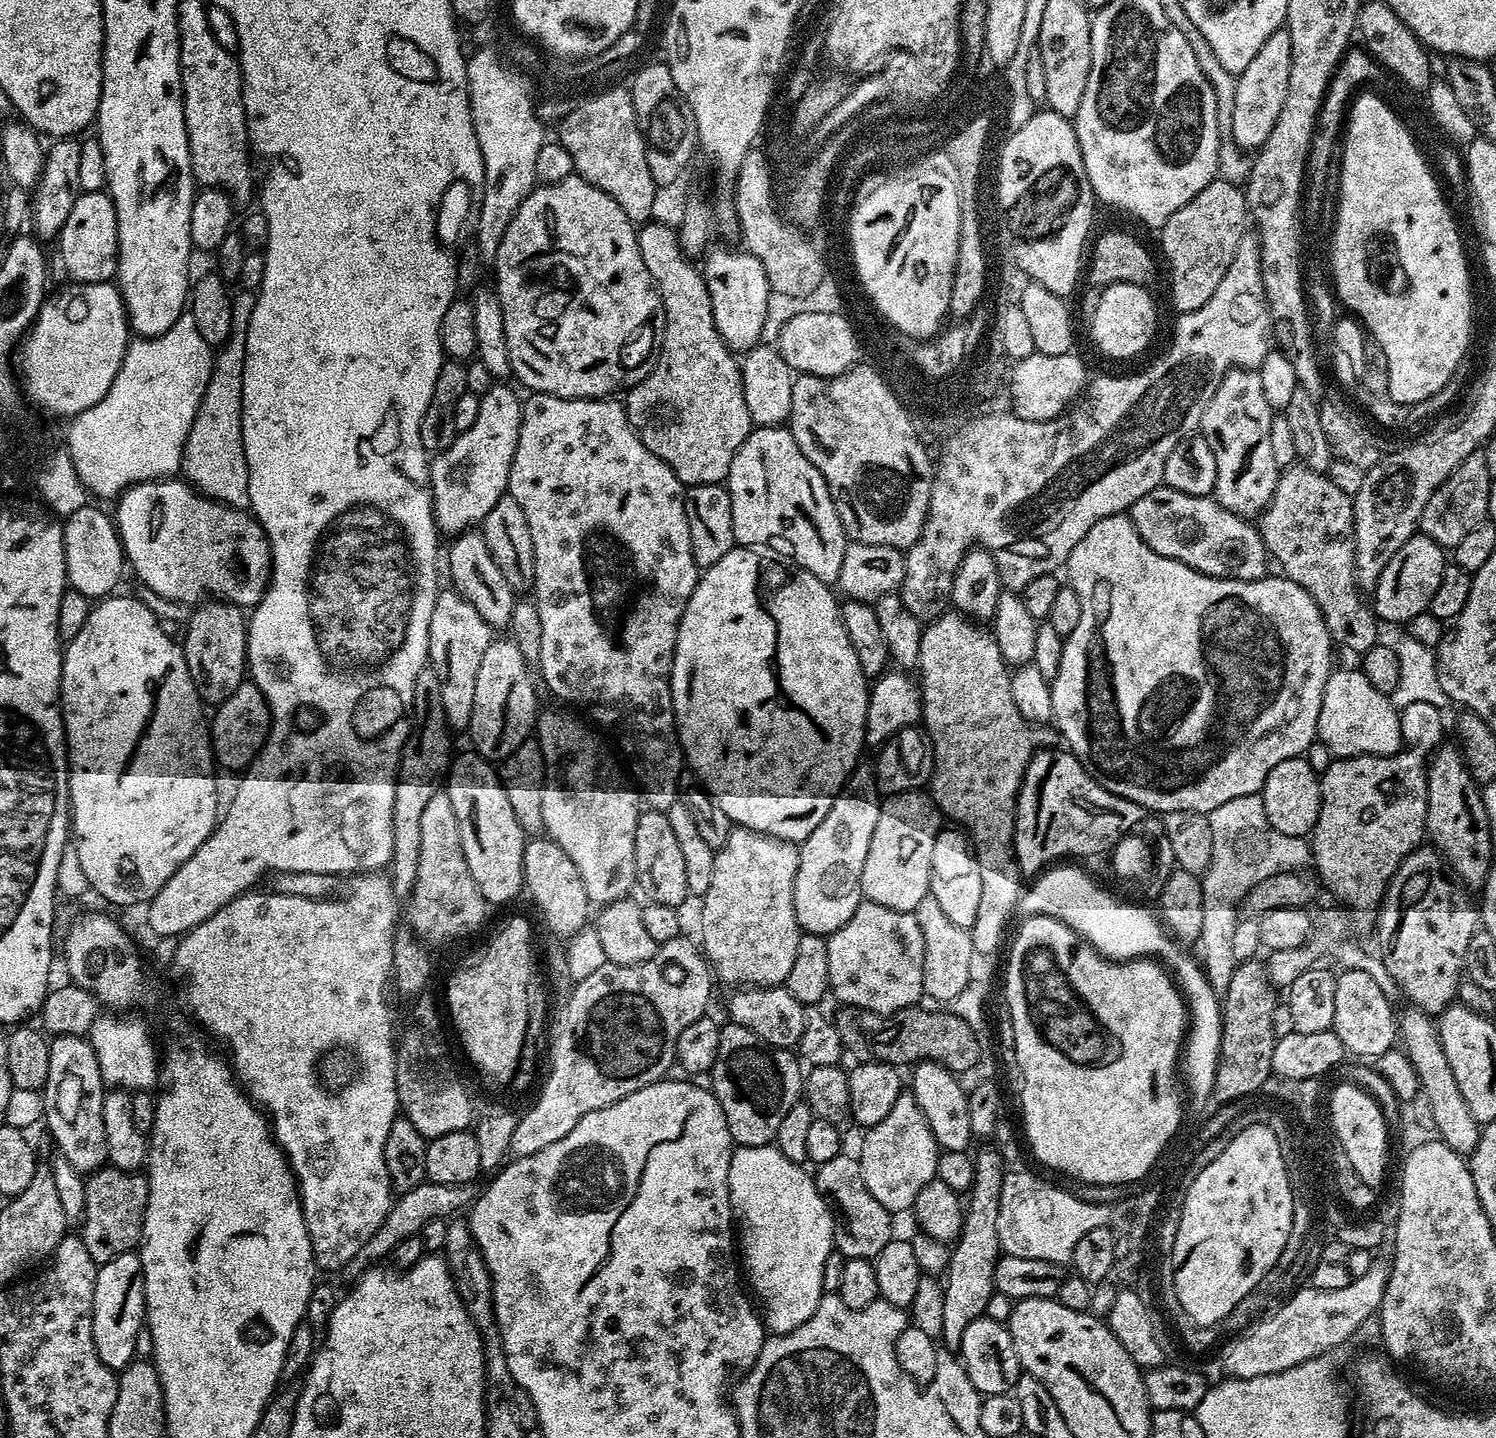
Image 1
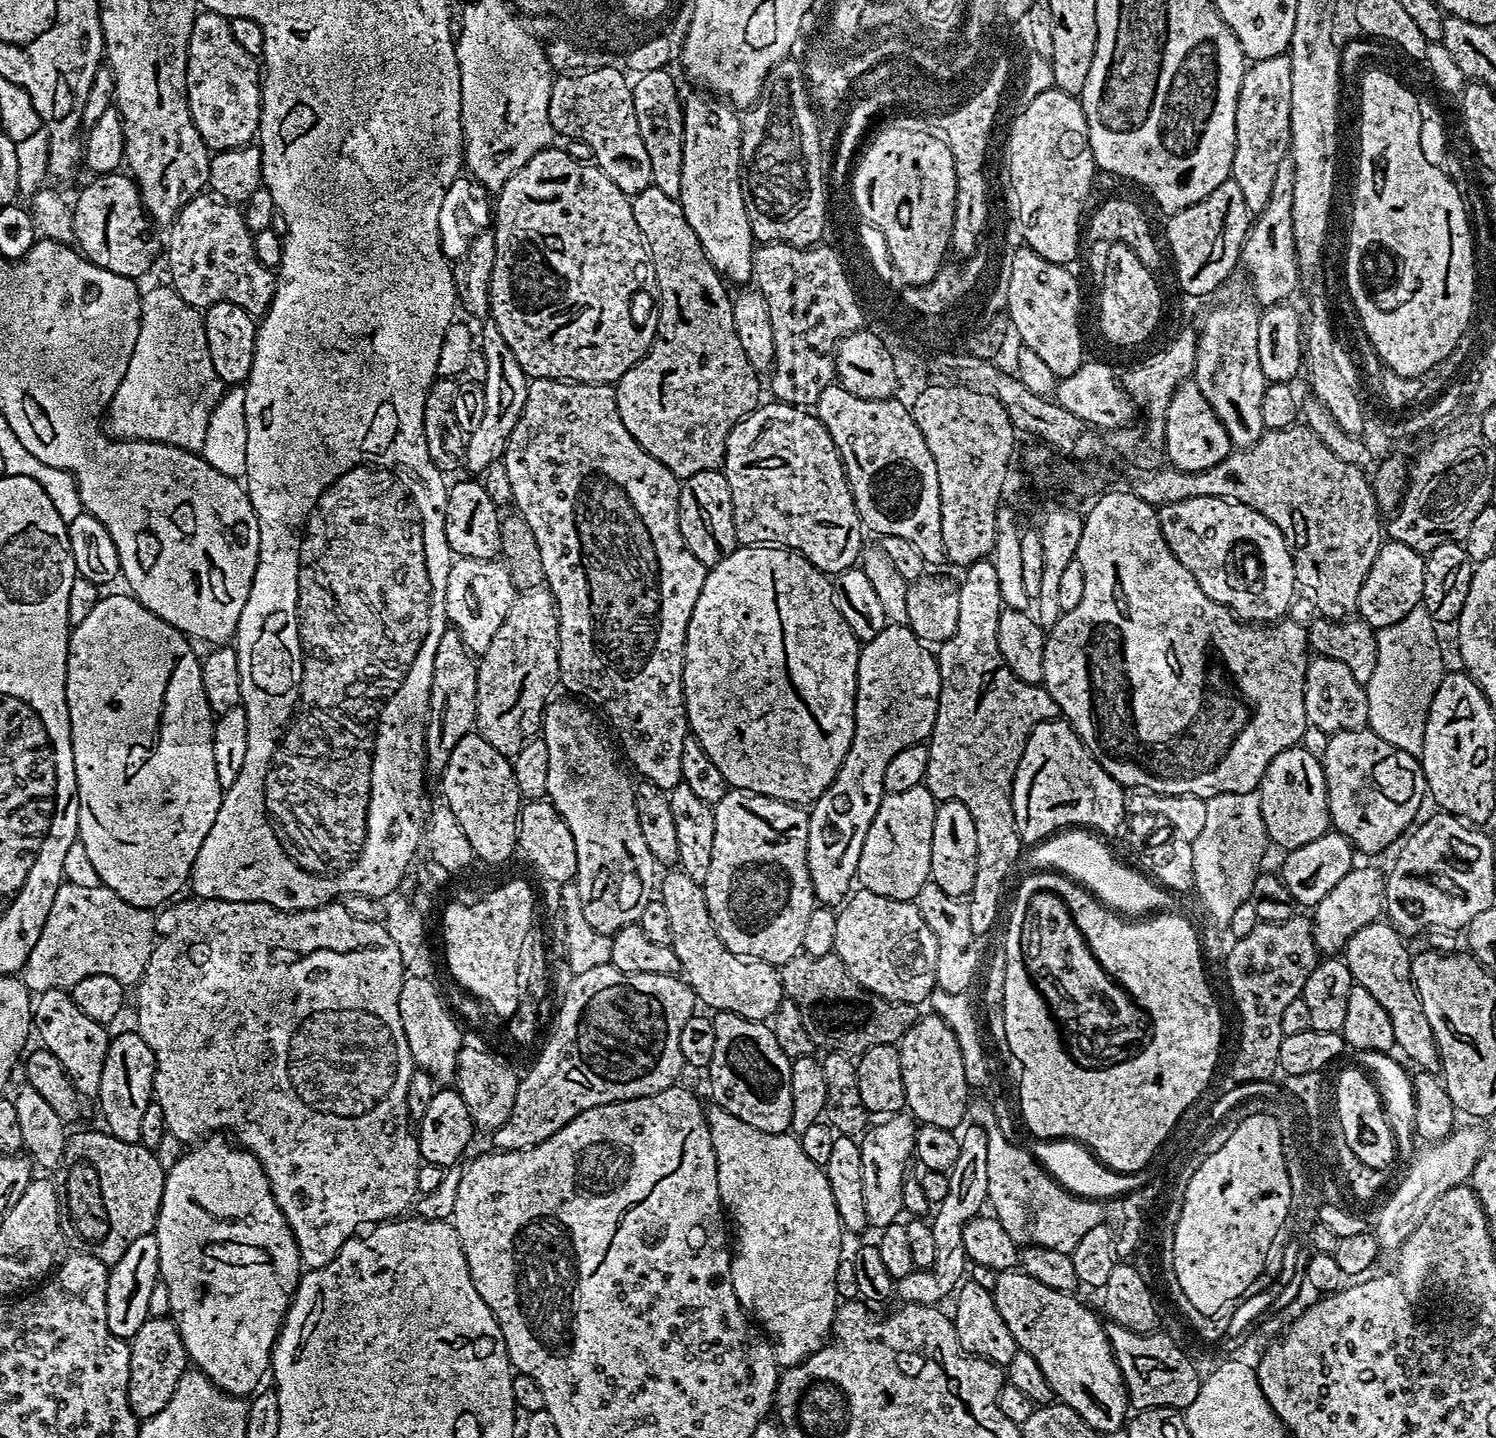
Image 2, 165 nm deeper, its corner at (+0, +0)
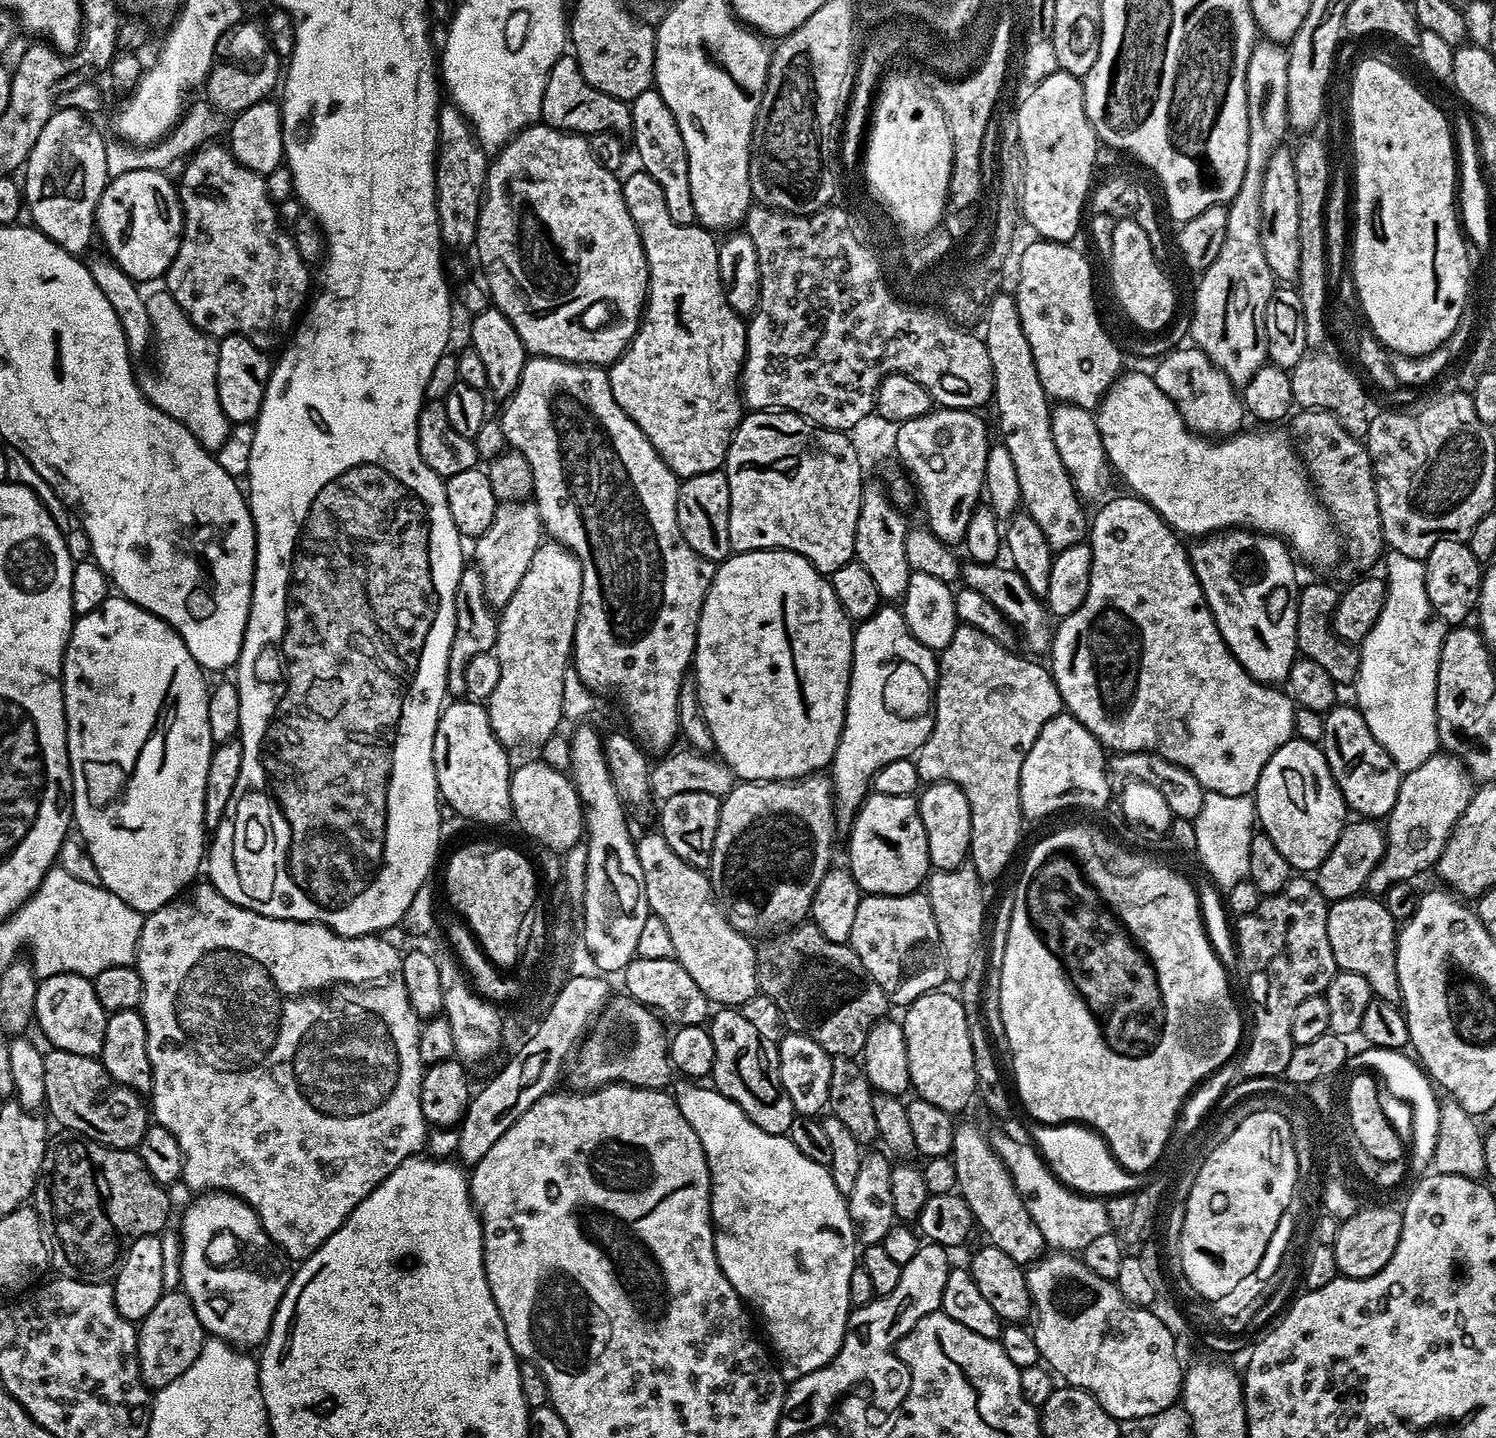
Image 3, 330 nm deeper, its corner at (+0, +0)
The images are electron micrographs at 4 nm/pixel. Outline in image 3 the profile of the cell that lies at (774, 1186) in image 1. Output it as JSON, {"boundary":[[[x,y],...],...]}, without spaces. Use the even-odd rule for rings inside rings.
{"boundary":[[[680,1078],[677,1081],[676,1092],[674,1091],[676,1105],[678,1110],[682,1110],[682,1118],[686,1118],[686,1122],[690,1122],[690,1130],[694,1130],[694,1134],[698,1134],[698,1142],[702,1142],[702,1150],[706,1154],[708,1163],[708,1173],[712,1183],[712,1222],[716,1227],[718,1266],[722,1266],[722,1274],[726,1274],[730,1286],[734,1286],[734,1290],[745,1305],[755,1315],[756,1312],[760,1315],[760,1320],[764,1323],[765,1333],[763,1332],[763,1335],[766,1340],[766,1335],[768,1335],[767,1343],[778,1361],[781,1376],[788,1382],[802,1378],[802,1374],[810,1374],[810,1370],[818,1370],[818,1366],[826,1366],[826,1362],[830,1362],[830,1358],[834,1358],[834,1354],[838,1354],[838,1346],[842,1346],[842,1338],[846,1334],[848,1313],[852,1308],[850,1274],[858,1267],[858,1237],[850,1218],[848,1201],[840,1193],[838,1186],[834,1186],[834,1178],[828,1173],[827,1167],[818,1162],[810,1162],[810,1158],[806,1158],[806,1154],[802,1154],[802,1150],[798,1150],[798,1146],[794,1146],[794,1142],[789,1140],[787,1135],[775,1136],[762,1130],[754,1122],[750,1122],[748,1115],[714,1086],[709,1086],[704,1082],[693,1082],[688,1078]]]}

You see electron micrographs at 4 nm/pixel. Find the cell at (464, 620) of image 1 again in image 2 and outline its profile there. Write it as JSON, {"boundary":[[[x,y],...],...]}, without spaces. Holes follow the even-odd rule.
{"boundary":[[[461,556],[453,559],[450,566],[450,574],[446,578],[446,614],[448,624],[456,629],[473,657],[479,658],[486,650],[490,650],[490,642],[494,642],[494,634],[498,634],[498,626],[506,622],[506,614],[510,614],[510,606],[514,606],[518,590],[514,582],[510,580],[507,564],[499,559],[479,560],[478,558],[466,558]]]}

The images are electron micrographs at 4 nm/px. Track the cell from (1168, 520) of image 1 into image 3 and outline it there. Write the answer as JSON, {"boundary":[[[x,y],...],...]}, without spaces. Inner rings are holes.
{"boundary":[[[1225,530],[1193,544],[1196,545],[1190,548],[1192,569],[1230,654],[1258,683],[1283,685],[1298,658],[1297,561],[1287,543],[1262,532]]]}

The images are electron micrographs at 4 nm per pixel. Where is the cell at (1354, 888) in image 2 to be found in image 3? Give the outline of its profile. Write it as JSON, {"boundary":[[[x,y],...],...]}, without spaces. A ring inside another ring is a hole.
{"boundary":[[[1437,754],[1426,758],[1418,770],[1410,770],[1400,777],[1398,798],[1392,813],[1386,818],[1384,853],[1374,866],[1366,885],[1372,894],[1384,894],[1396,883],[1415,881],[1419,872],[1431,869],[1452,837],[1458,818],[1470,806],[1474,781],[1451,754]]]}

